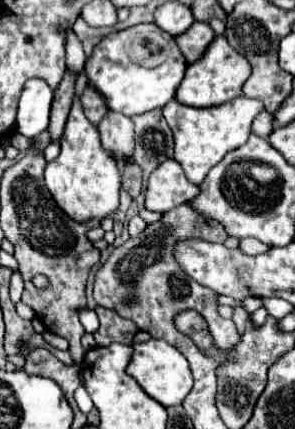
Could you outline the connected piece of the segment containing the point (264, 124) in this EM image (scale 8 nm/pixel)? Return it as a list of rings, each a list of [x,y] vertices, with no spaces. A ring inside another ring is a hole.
[[[262,111],[262,113],[256,117],[254,125],[252,125],[252,133],[260,135],[260,137],[268,137],[268,135],[272,133],[272,129],[274,129],[272,115],[270,115],[268,111]]]

